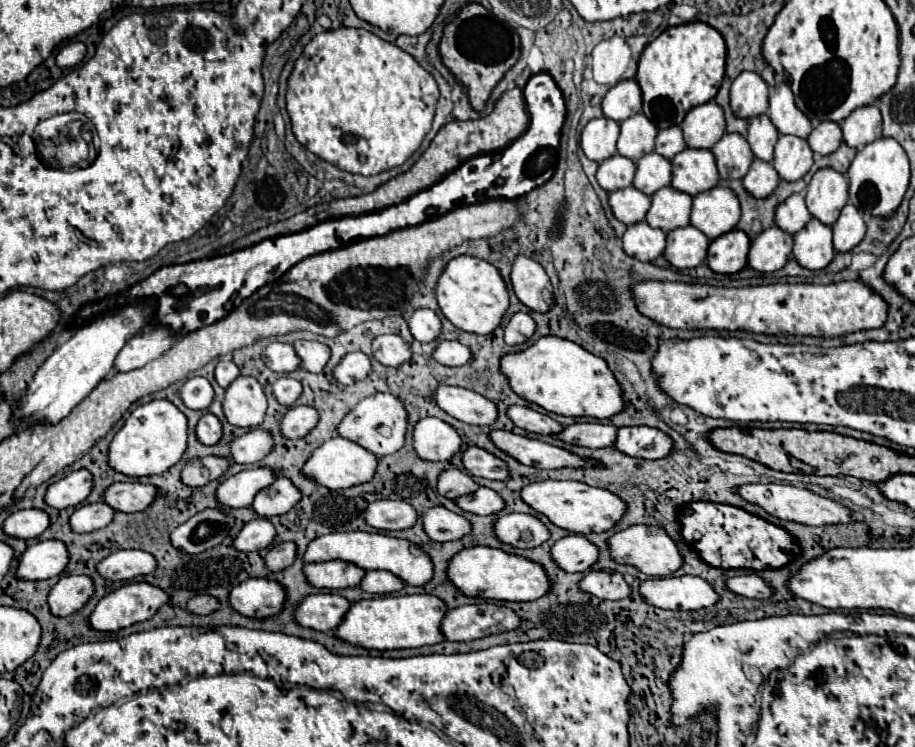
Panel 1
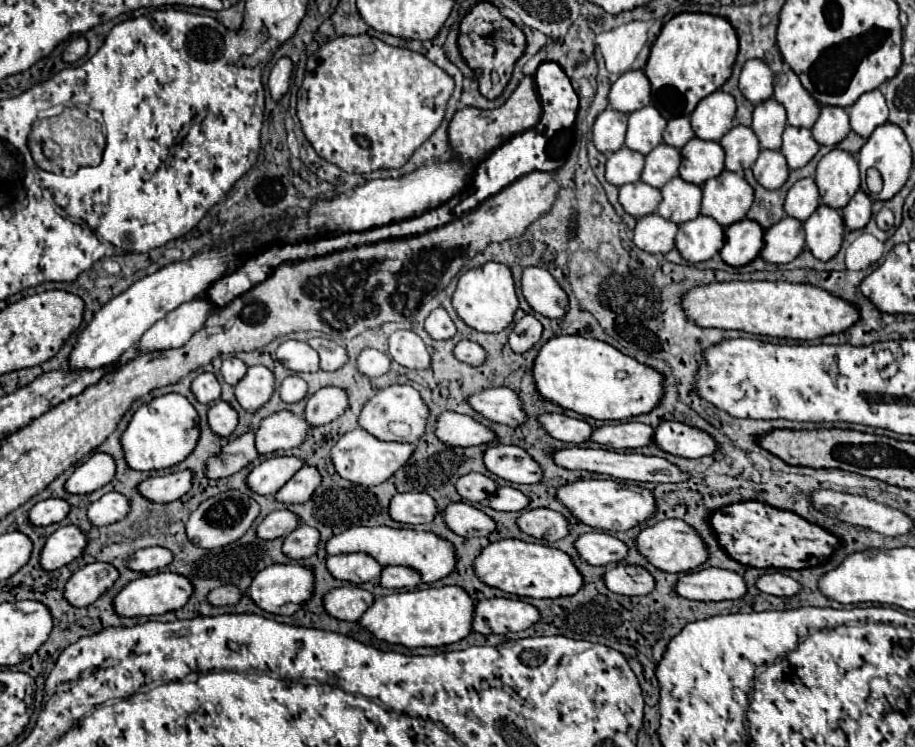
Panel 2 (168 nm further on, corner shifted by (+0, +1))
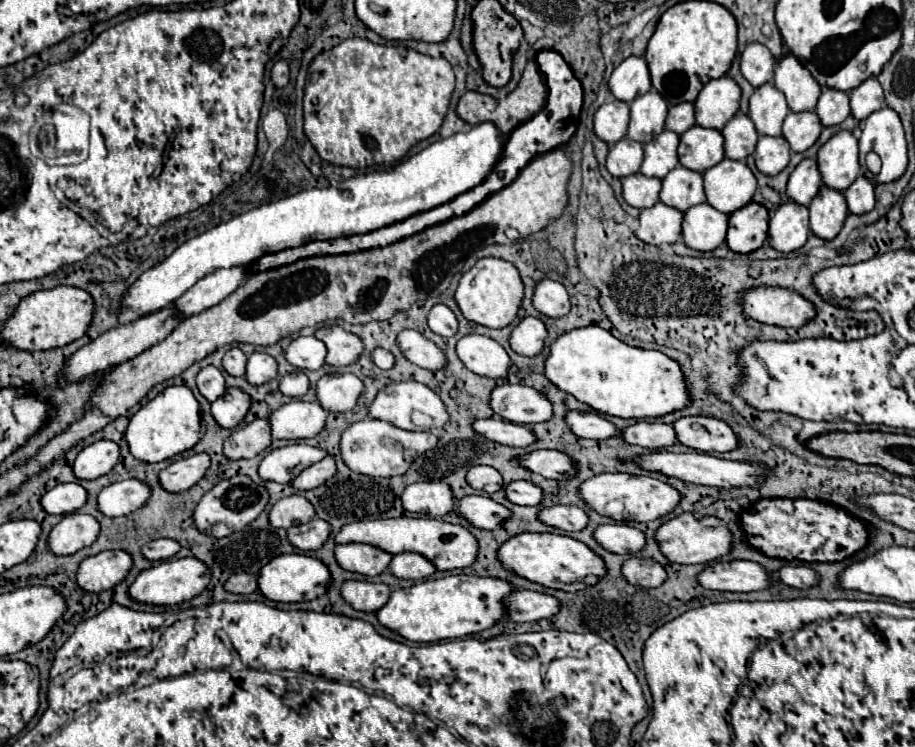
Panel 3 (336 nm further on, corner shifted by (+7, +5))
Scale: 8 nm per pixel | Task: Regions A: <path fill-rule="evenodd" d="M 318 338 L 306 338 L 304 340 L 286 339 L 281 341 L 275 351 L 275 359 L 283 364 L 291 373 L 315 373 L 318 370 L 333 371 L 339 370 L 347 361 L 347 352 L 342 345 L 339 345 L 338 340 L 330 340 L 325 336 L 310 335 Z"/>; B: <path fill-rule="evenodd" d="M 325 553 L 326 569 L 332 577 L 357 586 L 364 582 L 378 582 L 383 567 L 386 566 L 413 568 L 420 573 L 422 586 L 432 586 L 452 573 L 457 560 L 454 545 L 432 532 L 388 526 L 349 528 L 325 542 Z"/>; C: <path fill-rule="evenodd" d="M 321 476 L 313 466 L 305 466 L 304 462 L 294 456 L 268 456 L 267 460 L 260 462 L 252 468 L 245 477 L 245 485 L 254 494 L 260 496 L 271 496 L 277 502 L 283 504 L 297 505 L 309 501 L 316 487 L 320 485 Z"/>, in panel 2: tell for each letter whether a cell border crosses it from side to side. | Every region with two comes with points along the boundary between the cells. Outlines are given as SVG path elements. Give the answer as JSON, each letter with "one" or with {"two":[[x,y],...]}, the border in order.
{"A":{"two":[[306,339],[306,342],[317,353],[319,368]]},"B":{"two":[[327,555],[353,552],[367,553],[382,567]]},"C":{"two":[[304,466],[288,480],[273,496]]}}

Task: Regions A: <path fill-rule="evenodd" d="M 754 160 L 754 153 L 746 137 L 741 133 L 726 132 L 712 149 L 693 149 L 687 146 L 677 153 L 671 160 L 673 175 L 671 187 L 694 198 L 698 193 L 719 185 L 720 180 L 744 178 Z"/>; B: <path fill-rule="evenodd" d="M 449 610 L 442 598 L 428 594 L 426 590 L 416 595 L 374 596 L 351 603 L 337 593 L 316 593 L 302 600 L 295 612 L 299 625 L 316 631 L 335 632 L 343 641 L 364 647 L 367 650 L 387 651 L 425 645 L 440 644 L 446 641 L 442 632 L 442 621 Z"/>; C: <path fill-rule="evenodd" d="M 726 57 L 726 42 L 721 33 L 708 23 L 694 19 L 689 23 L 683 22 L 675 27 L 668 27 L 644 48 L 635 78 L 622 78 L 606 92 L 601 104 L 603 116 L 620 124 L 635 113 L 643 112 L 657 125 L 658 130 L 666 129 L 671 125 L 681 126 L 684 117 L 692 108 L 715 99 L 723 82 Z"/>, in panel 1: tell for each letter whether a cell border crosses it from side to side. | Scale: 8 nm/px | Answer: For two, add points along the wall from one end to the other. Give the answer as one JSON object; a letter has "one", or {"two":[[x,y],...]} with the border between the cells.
{"A":{"two":[[711,149],[715,164],[721,179]]},"B":{"two":[[353,603],[343,617],[335,631]]},"C":{"two":[[635,78],[642,93],[642,111]]}}

